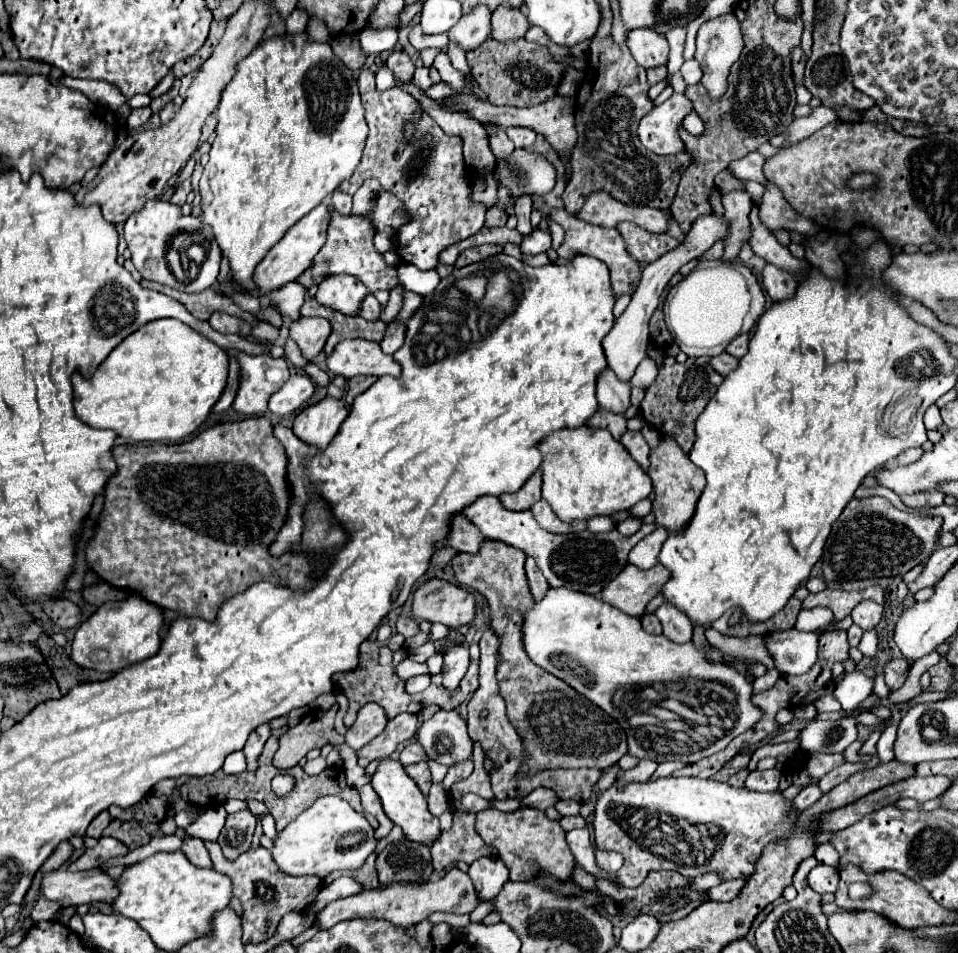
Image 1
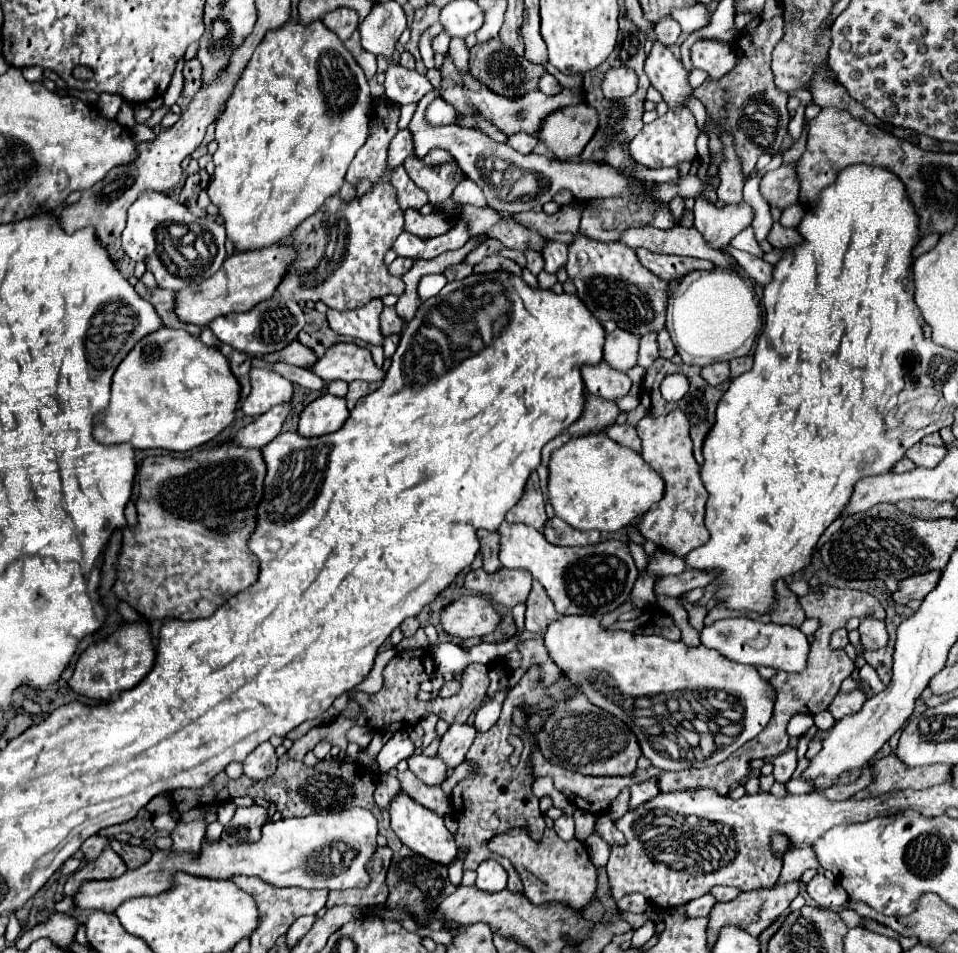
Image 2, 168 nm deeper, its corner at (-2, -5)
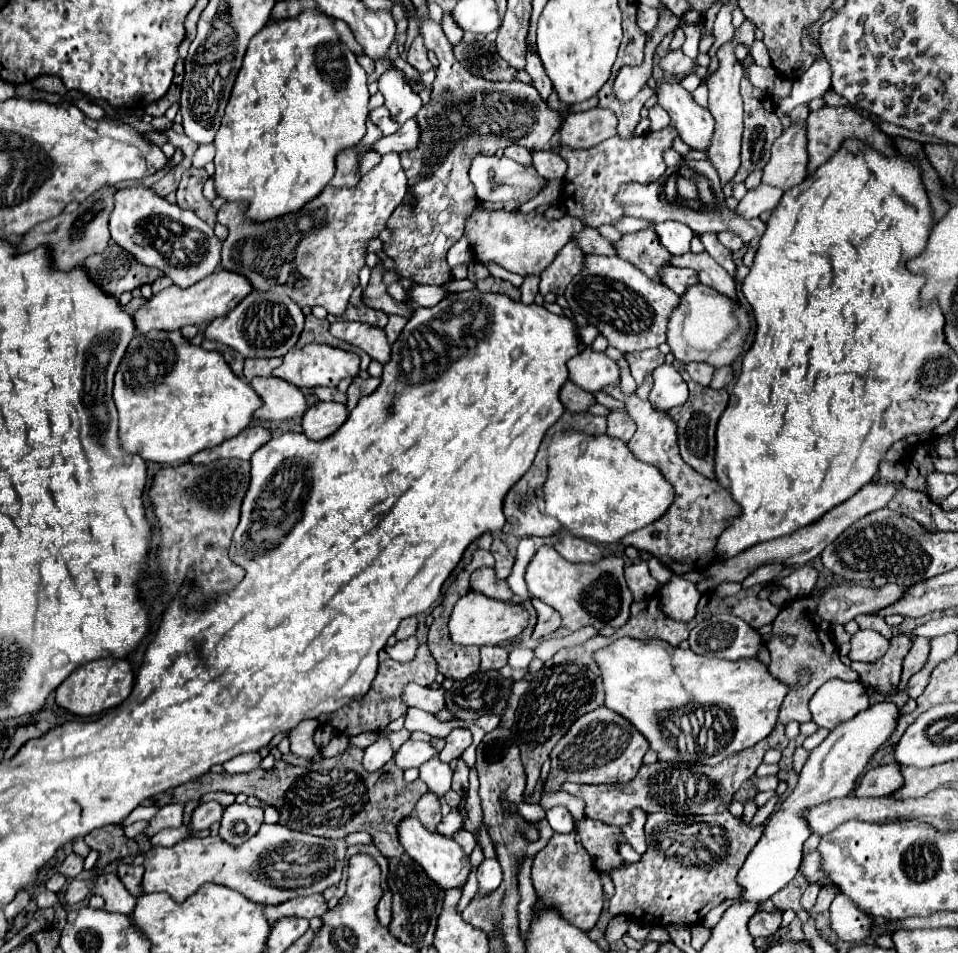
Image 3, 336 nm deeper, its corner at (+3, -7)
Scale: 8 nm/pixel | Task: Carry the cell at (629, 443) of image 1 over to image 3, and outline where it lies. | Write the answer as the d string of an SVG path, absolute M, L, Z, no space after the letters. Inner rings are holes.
M607 417L607 435L621 439L621 441L629 441L635 433L635 423L629 417Z

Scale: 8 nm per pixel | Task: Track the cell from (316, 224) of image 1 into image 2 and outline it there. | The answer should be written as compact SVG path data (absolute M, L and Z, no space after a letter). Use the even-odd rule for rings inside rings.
M264 247L254 251L242 251L228 257L222 265L222 269L196 285L188 285L186 289L176 291L174 297L174 313L182 323L194 323L194 325L208 325L212 319L228 313L244 313L250 311L260 301L266 301L274 295L276 287L280 285L284 273L292 269L296 251L292 247Z

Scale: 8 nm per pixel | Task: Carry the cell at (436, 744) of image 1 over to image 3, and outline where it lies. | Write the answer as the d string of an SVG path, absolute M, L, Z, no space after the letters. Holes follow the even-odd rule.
M459 727L459 729L453 729L447 737L445 737L445 747L443 751L439 753L439 759L443 763L451 763L455 761L469 745L471 745L471 731L465 729L465 727Z

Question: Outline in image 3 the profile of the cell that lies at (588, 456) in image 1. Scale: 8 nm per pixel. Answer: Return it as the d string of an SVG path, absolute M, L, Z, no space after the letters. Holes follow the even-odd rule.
M563 433L555 435L547 449L549 473L545 481L545 509L553 515L567 531L575 537L585 537L597 543L615 543L627 533L645 527L647 523L657 521L671 505L675 493L665 481L661 471L653 465L637 461L627 445L619 439L607 435L583 435L583 433Z

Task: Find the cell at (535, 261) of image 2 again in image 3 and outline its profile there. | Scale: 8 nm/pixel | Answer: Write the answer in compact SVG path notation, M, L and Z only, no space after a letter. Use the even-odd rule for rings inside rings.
M527 275L527 277L525 277L525 281L523 281L523 285L521 285L521 303L527 303L527 305L533 303L535 293L539 291L537 285L539 285L539 277L537 277L537 275Z

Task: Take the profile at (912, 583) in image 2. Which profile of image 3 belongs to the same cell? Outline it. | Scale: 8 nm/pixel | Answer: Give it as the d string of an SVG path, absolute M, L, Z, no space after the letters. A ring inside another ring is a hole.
M887 583L881 589L867 587L831 587L823 589L823 597L819 601L819 615L829 623L845 625L859 613L875 613L881 611L907 593L905 587Z

